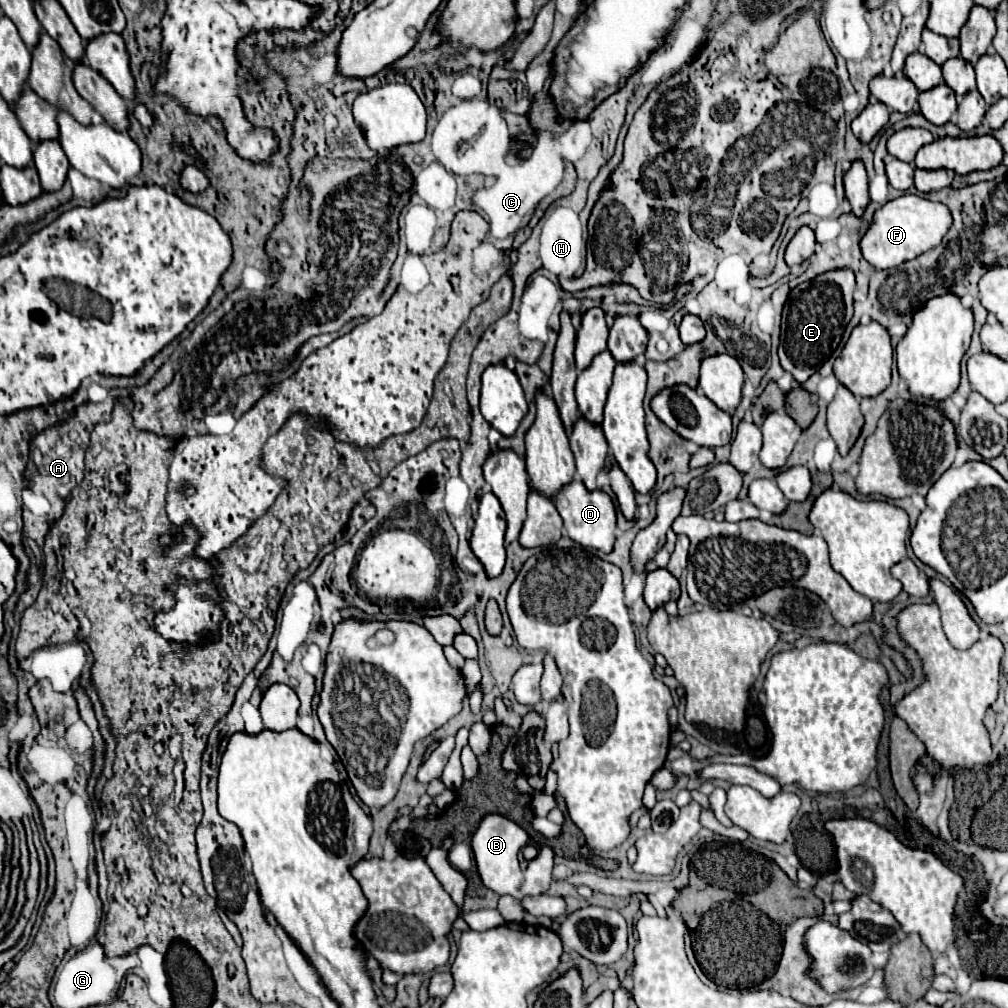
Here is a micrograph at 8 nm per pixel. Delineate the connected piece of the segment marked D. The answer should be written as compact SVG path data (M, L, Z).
M571 480L569 484L561 486L561 490L555 494L553 504L561 514L571 540L575 540L583 548L599 548L603 552L611 552L617 532L617 510L613 498L607 492L603 492L601 488L587 490L581 480Z

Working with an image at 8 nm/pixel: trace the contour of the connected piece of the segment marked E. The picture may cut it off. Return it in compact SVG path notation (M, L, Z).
M835 268L809 282L801 282L789 292L781 320L779 360L797 382L803 384L837 350L843 330L853 316L853 290L855 274L851 268Z

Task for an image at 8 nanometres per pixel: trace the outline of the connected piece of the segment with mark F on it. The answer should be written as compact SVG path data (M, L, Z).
M903 194L875 210L871 226L861 238L861 252L865 260L879 270L895 268L903 264L905 260L911 260L935 248L945 236L945 232L949 230L949 226L951 226L951 214L947 206L943 206L941 202L931 202L927 198L913 196L913 194Z

